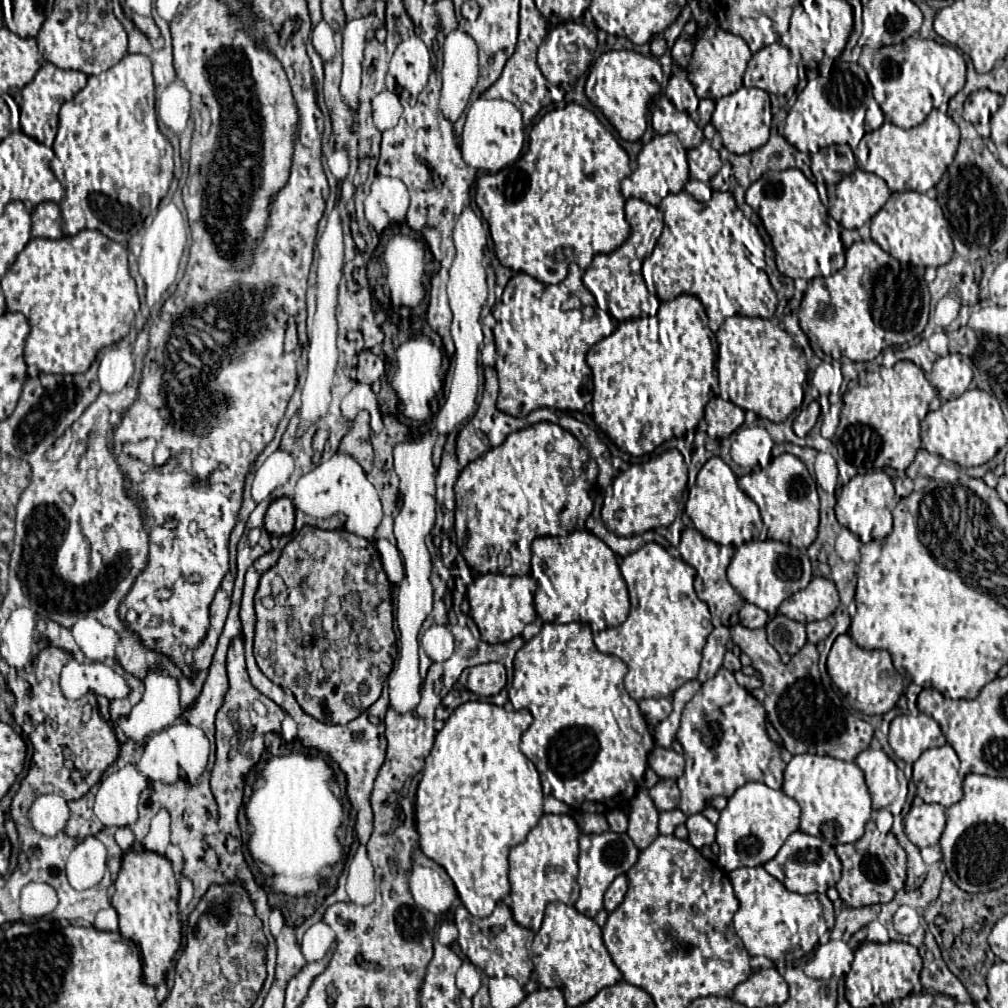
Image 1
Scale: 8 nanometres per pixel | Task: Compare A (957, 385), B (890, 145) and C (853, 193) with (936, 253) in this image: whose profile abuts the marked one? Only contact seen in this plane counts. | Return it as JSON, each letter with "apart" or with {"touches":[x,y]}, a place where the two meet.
{"A":"apart","B":{"touches":[911,190]},"C":{"touches":[881,208]}}

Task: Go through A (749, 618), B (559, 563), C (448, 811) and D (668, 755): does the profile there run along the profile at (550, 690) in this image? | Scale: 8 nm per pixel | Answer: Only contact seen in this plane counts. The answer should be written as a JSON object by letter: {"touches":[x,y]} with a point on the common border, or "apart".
{"A":"apart","B":{"touches":[571,622]},"C":{"touches":[524,753]},"D":{"touches":[648,755]}}

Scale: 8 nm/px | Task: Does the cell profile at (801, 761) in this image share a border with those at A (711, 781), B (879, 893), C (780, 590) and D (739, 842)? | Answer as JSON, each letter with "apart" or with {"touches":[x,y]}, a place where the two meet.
{"A":{"touches":[783,777]},"B":{"touches":[857,840]},"C":"apart","D":{"touches":[797,803]}}

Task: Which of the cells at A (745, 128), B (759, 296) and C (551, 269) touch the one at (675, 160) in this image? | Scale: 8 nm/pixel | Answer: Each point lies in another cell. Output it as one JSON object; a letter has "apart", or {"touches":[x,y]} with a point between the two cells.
{"A":"apart","B":{"touches":[668,195]},"C":{"touches":[622,180]}}

